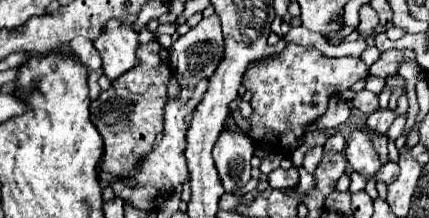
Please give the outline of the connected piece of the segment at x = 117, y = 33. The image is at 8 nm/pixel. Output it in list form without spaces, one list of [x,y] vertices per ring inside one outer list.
[[[115,19],[105,25],[105,35],[95,41],[95,47],[103,59],[103,75],[109,81],[121,77],[125,71],[131,71],[139,63],[139,33]]]

